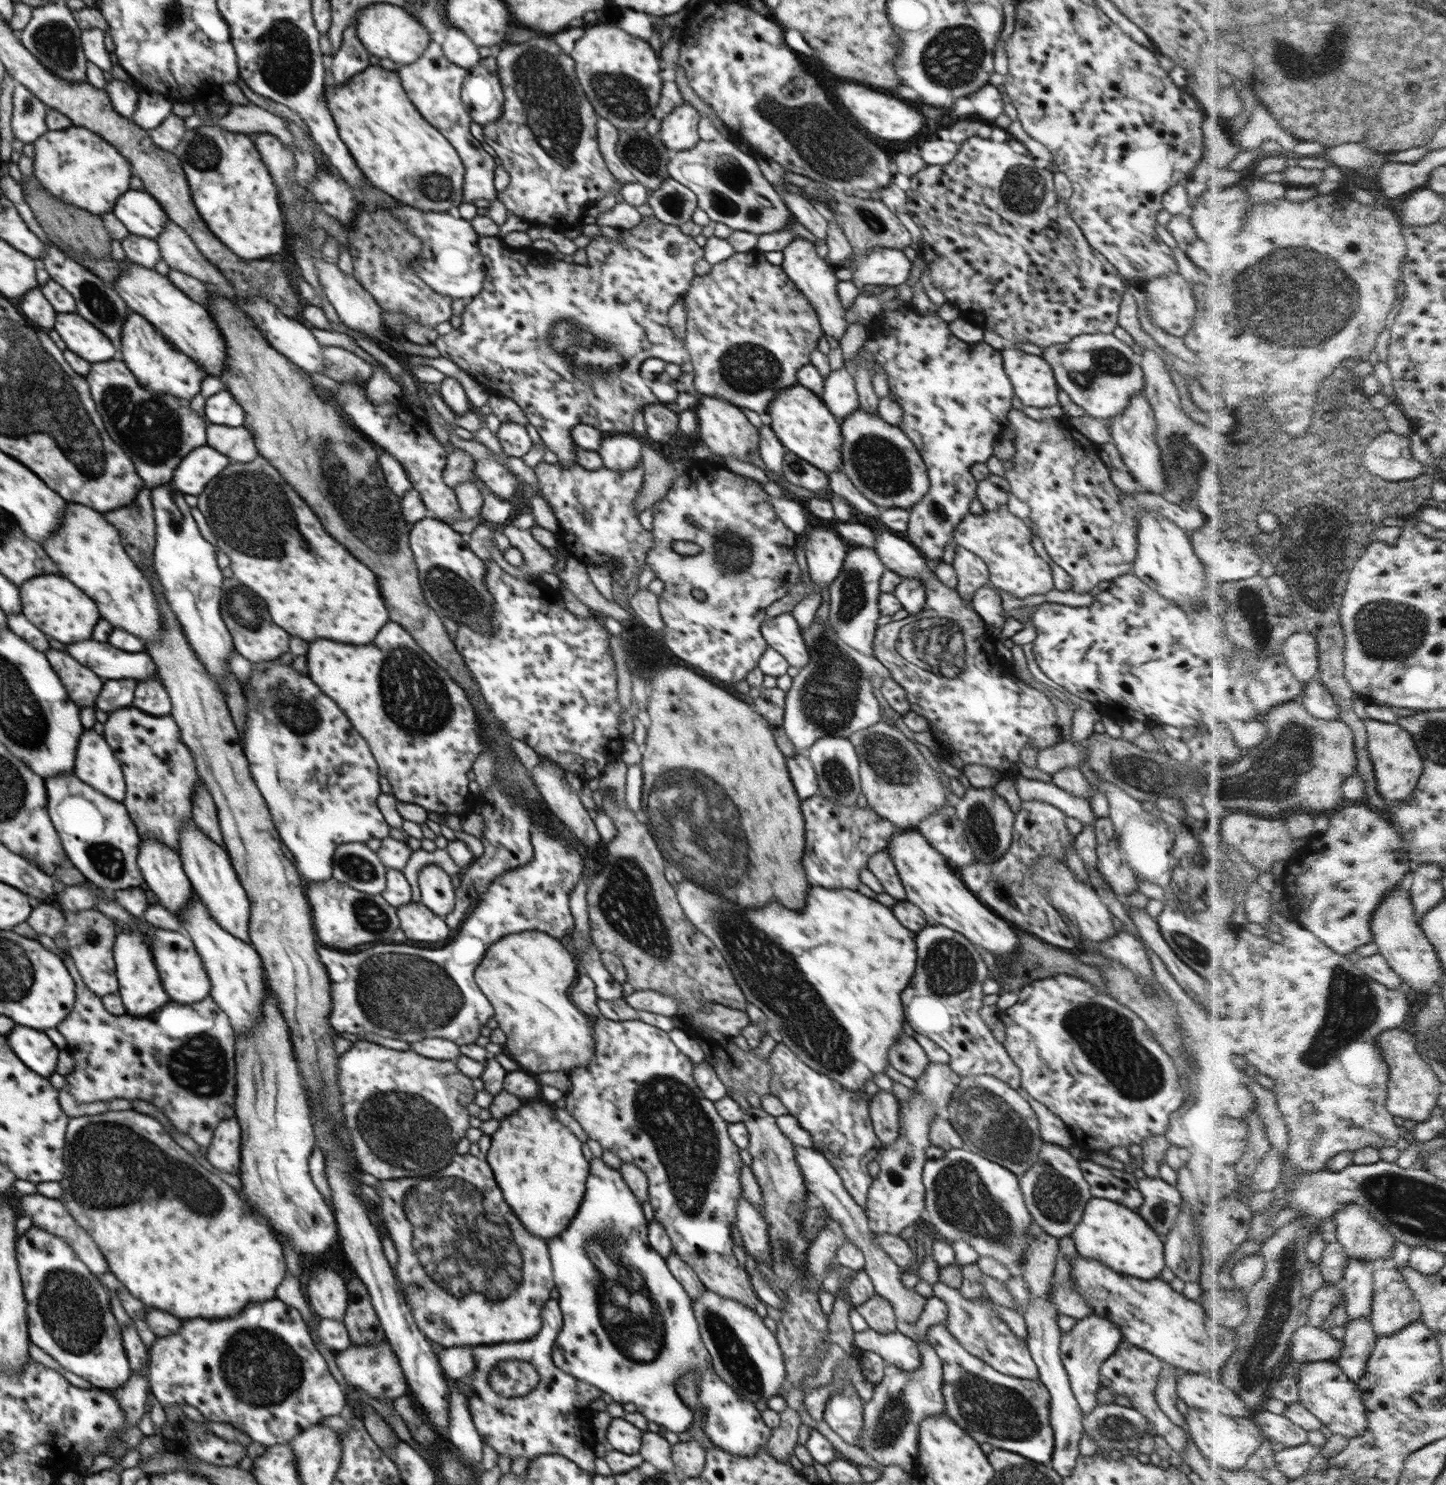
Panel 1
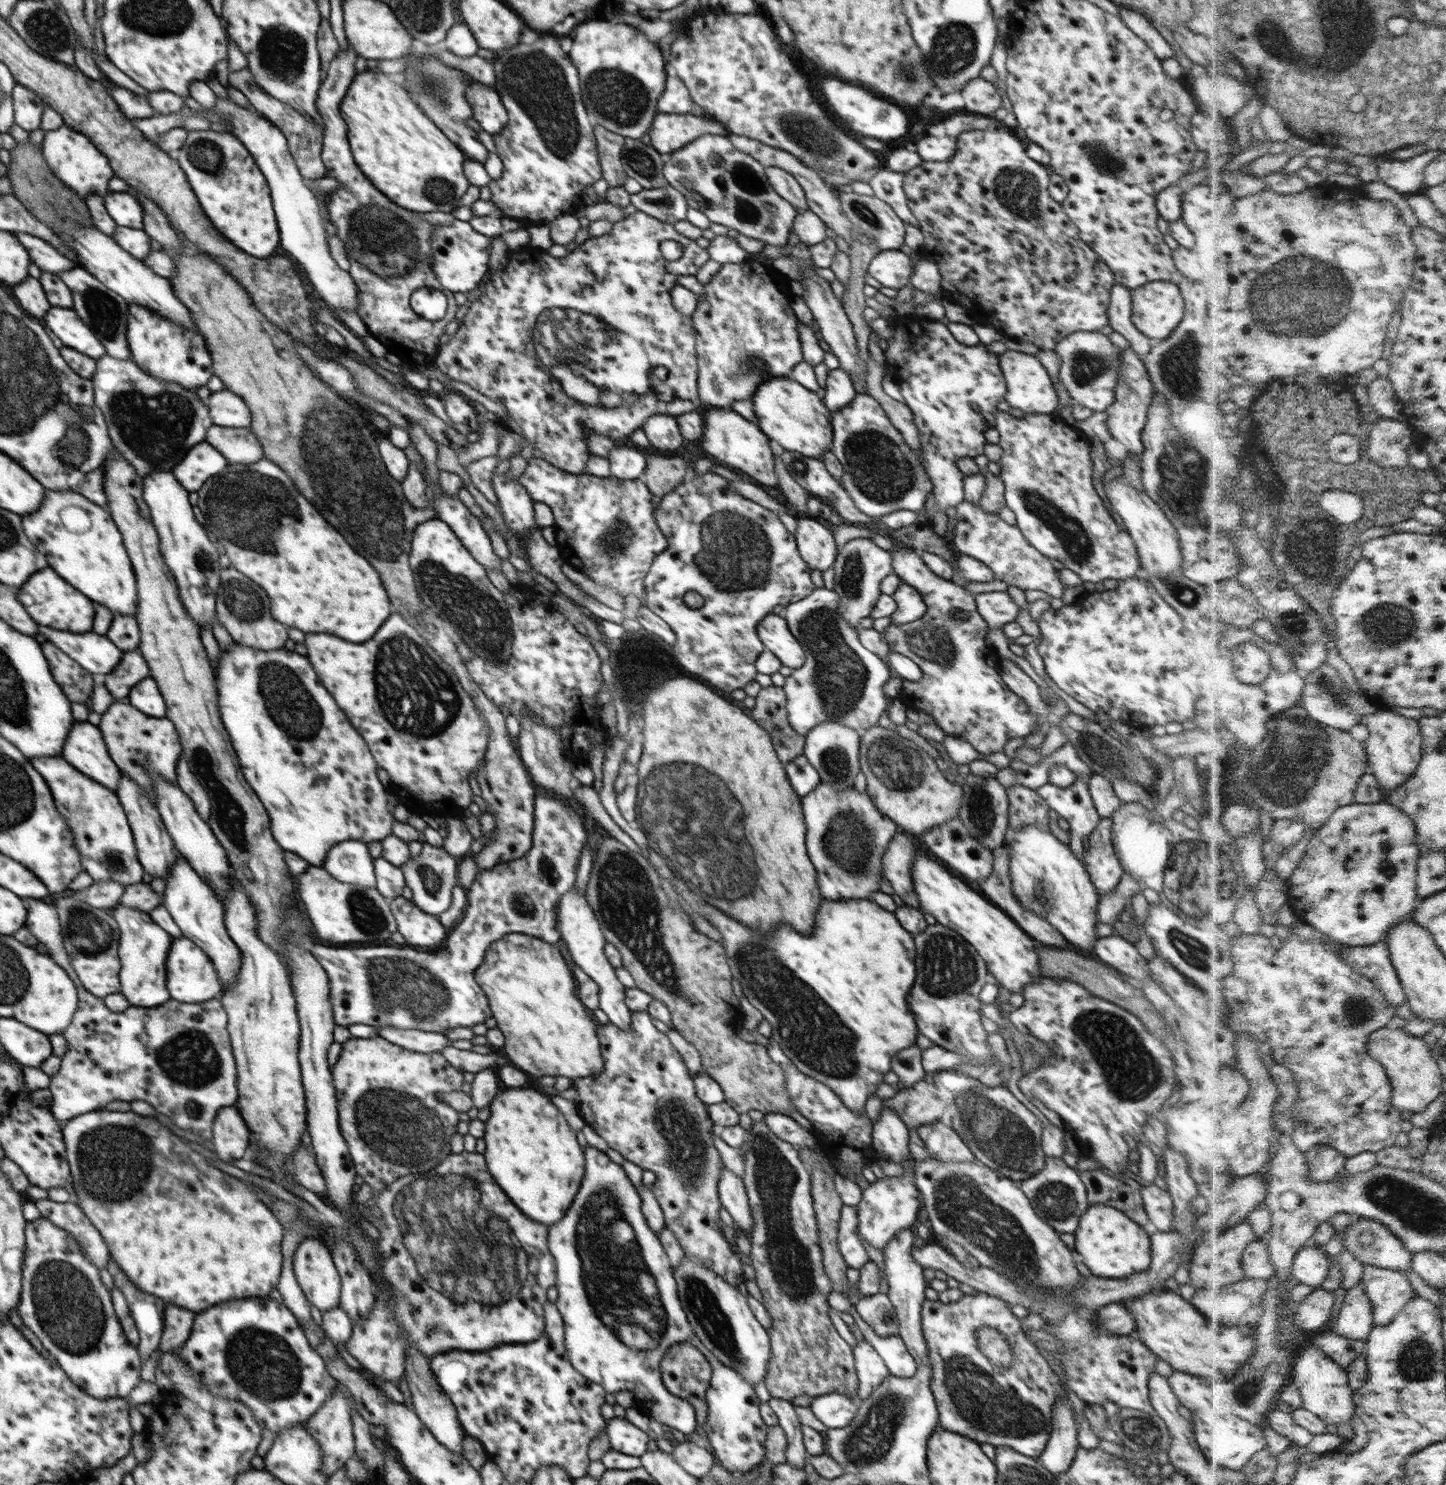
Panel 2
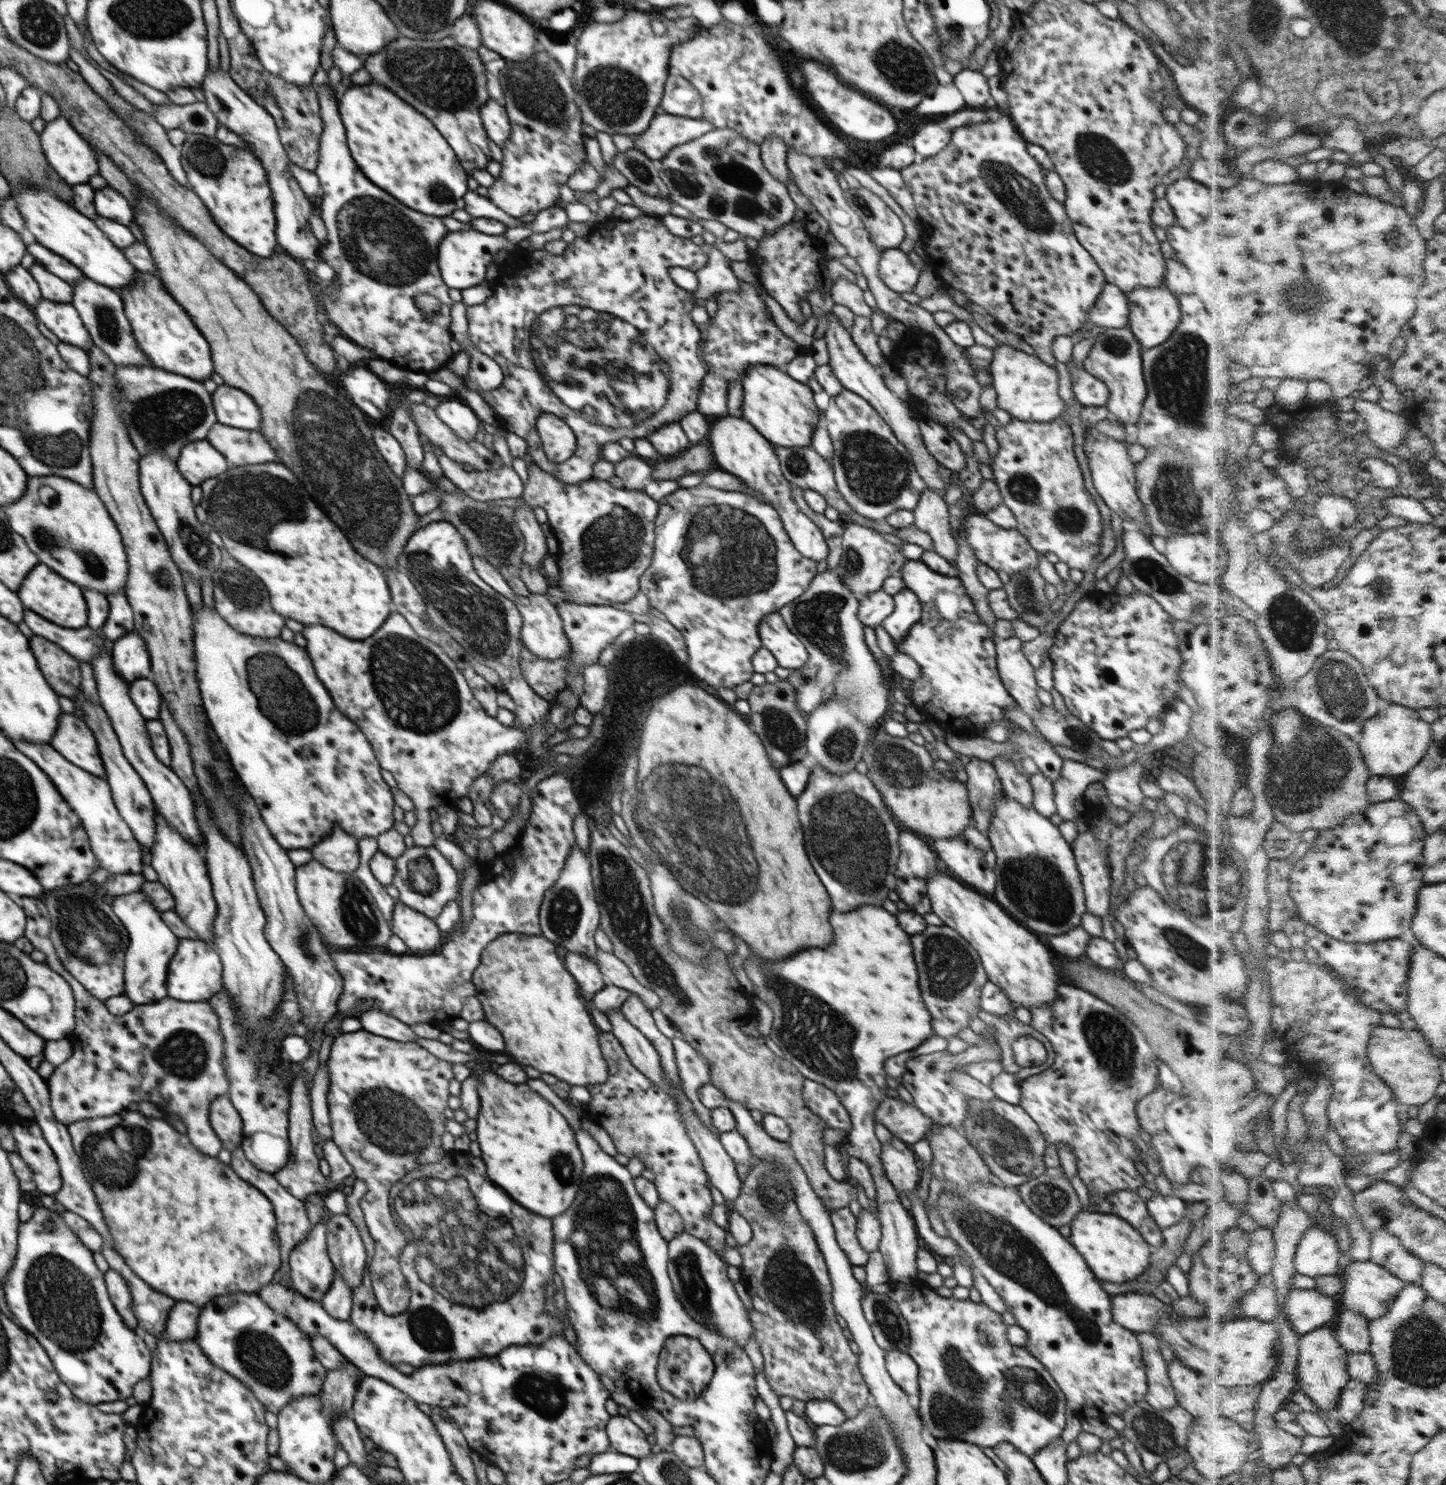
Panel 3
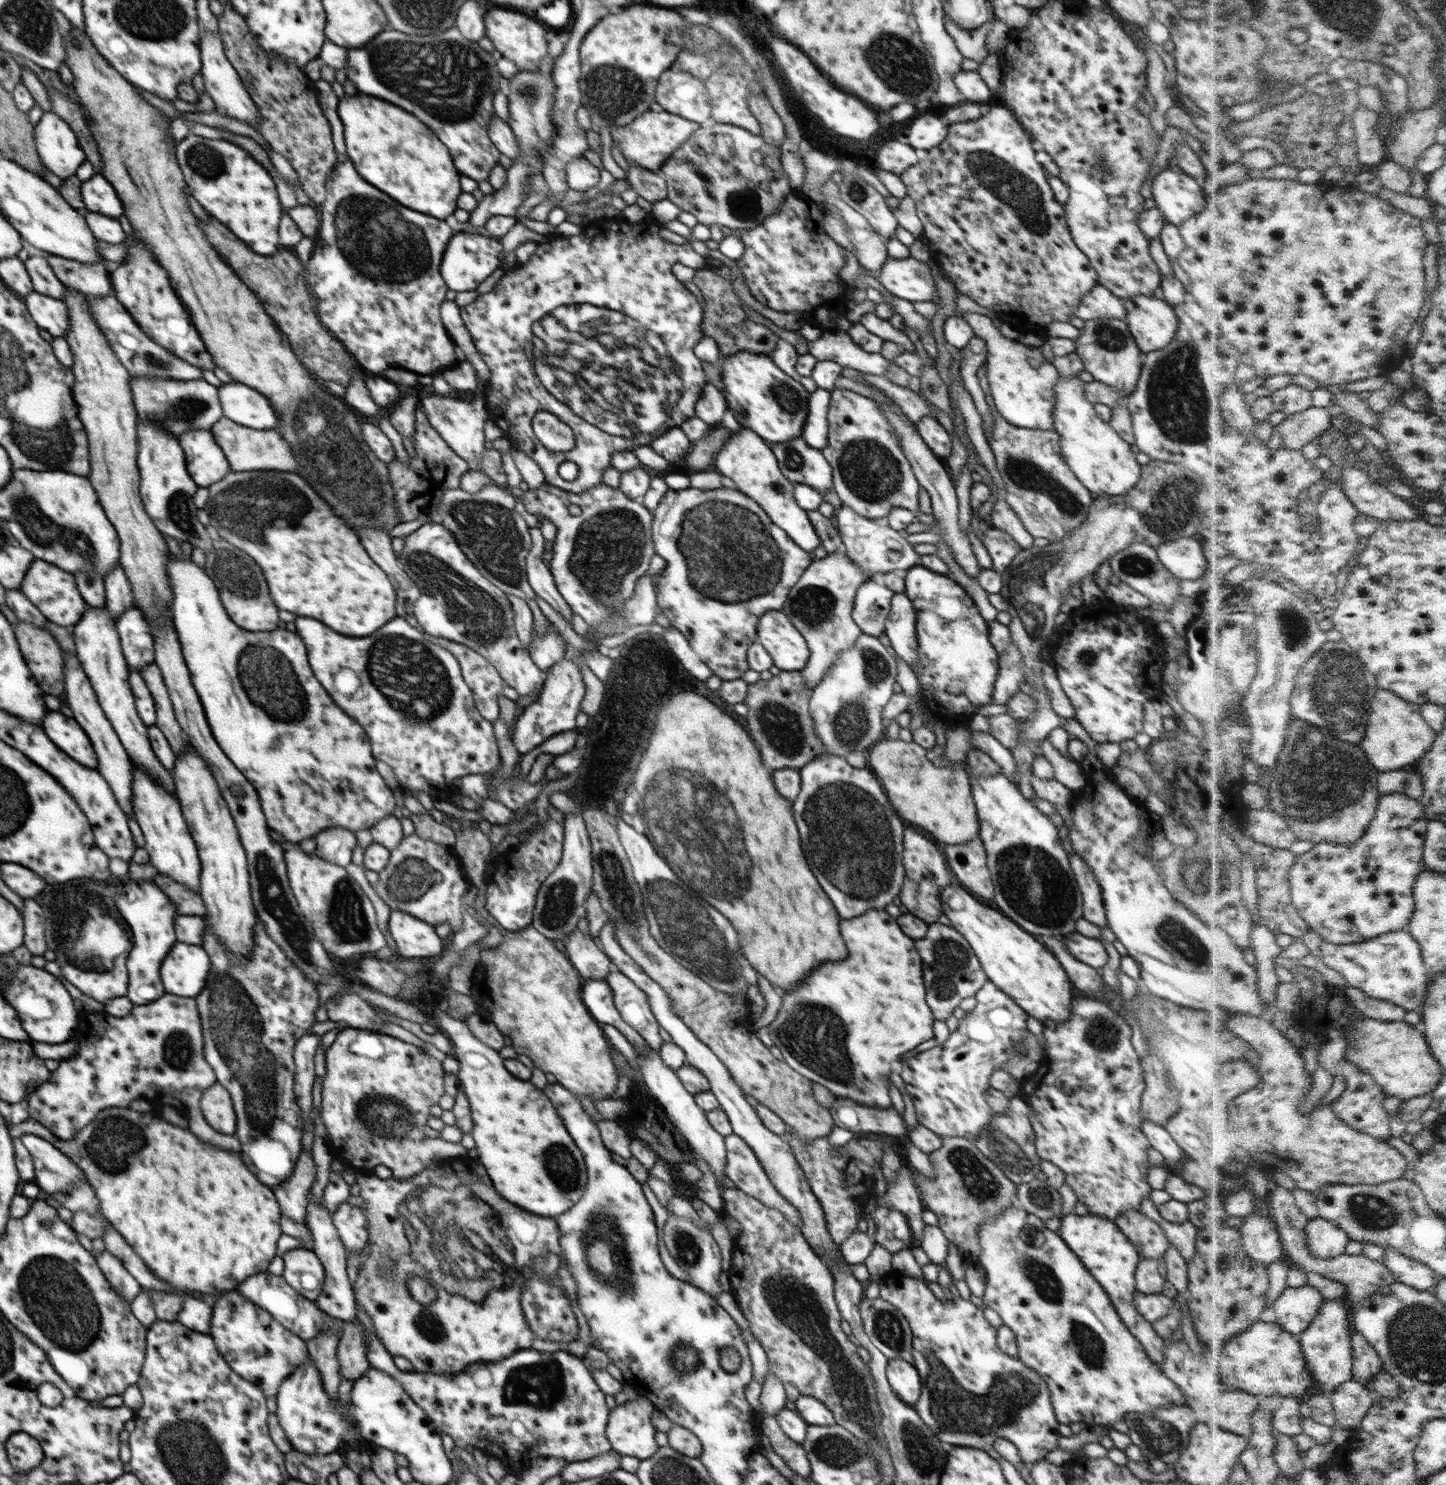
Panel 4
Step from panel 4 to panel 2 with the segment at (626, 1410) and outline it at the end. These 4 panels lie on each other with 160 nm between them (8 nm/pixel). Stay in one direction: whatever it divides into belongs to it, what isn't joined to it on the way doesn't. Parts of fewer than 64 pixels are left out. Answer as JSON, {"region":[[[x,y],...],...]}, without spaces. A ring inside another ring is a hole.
{"region":[[[612,1418],[605,1426],[610,1446],[615,1451],[641,1457],[648,1449],[649,1437],[626,1418]]]}

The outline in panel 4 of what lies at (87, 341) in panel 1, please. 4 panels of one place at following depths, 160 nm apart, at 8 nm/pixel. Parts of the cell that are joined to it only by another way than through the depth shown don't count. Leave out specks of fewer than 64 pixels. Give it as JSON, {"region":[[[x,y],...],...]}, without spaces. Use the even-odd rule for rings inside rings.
{"region":[[[32,291],[22,297],[28,312],[37,326],[49,332],[53,337],[64,337],[69,331],[69,312],[66,303]]]}

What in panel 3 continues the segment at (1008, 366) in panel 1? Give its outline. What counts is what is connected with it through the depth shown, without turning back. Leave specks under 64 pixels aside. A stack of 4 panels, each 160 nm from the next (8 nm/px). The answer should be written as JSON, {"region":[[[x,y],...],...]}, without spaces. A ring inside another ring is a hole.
{"region":[[[1003,343],[993,353],[988,368],[997,392],[997,408],[1002,408],[1012,417],[1026,422],[1047,423],[1054,419],[1059,420],[1065,405],[1058,395],[1058,373],[1054,365]]]}

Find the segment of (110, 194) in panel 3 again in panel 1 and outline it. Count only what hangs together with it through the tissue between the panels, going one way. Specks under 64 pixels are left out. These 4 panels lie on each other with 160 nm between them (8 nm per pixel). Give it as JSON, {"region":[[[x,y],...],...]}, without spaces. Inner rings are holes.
{"region":[[[127,190],[116,201],[113,213],[129,233],[154,241],[169,221],[161,204],[145,190]]]}

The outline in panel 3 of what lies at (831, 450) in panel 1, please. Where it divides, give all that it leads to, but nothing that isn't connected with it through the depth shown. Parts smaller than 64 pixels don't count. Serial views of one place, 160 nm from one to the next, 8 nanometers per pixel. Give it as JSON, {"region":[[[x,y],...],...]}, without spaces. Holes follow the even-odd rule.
{"region":[[[768,364],[748,367],[741,378],[744,400],[743,416],[771,444],[782,447],[810,447],[812,434],[819,421],[819,408],[807,384],[794,380]]]}

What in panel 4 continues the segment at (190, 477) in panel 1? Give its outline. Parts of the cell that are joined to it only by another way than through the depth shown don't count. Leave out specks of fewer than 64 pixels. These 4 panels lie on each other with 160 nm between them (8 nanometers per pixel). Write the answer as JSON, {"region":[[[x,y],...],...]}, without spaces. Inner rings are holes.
{"region":[[[210,429],[189,430],[180,434],[178,441],[186,456],[188,474],[198,487],[210,487],[232,472]]]}

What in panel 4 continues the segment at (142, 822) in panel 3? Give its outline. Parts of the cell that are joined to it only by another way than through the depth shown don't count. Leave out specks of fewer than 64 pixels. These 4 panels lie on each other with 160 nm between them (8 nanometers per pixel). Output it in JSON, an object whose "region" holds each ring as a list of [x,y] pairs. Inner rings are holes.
{"region":[[[63,651],[65,658],[65,692],[62,695],[64,704],[70,707],[76,723],[84,729],[88,735],[95,753],[97,754],[97,771],[106,779],[109,787],[112,789],[120,808],[124,814],[134,818],[133,812],[133,764],[123,747],[119,736],[106,718],[101,704],[98,702],[97,694],[94,692],[89,678],[86,676],[78,657],[70,655]]]}

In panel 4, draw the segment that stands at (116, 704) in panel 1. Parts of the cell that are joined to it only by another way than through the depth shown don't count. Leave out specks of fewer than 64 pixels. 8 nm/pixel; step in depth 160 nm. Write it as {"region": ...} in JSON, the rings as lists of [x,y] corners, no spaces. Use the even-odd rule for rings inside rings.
{"region":[[[133,606],[115,619],[124,658],[134,671],[155,662],[155,640],[145,618],[143,611]]]}

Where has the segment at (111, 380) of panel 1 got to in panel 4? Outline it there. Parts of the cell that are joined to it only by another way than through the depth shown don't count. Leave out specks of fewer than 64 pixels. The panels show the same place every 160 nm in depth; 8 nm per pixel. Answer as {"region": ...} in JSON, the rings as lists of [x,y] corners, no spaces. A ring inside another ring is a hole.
{"region":[[[132,377],[131,391],[137,420],[155,420],[178,439],[189,430],[211,429],[223,417],[219,389],[205,379],[176,380],[152,377]]]}

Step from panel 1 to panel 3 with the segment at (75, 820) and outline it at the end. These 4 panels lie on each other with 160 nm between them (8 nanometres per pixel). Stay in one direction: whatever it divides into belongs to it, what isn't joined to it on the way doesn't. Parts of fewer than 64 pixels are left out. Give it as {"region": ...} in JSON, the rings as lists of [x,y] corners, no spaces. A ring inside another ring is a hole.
{"region":[[[14,740],[14,744],[24,756],[34,760],[34,764],[48,774],[48,778],[55,784],[56,790],[79,817],[87,832],[90,848],[96,855],[99,867],[108,870],[112,875],[142,874],[141,844],[135,839],[130,827],[120,816],[106,779],[94,776],[72,764],[48,744],[32,744],[32,742],[18,742],[18,740]]]}

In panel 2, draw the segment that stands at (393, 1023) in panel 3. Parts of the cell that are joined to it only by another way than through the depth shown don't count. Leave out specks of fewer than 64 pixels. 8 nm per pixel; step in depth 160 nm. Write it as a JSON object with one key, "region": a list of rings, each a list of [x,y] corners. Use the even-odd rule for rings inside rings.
{"region":[[[393,1026],[378,1027],[379,1036],[392,1044],[418,1053],[442,1053],[442,1049],[451,1044],[446,1035],[424,1032],[423,1030],[400,1030]]]}

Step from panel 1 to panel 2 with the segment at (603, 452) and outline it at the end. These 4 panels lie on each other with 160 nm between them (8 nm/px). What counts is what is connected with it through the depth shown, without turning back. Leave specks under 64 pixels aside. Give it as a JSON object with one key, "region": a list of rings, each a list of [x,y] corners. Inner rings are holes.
{"region":[[[621,441],[608,454],[608,461],[611,475],[622,481],[642,479],[647,464],[642,452],[638,452],[636,447],[624,445]]]}

